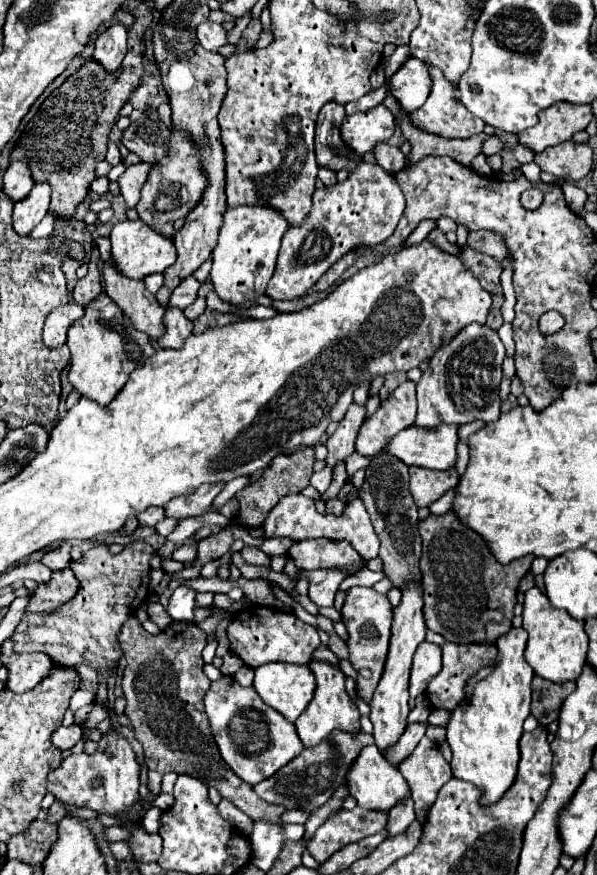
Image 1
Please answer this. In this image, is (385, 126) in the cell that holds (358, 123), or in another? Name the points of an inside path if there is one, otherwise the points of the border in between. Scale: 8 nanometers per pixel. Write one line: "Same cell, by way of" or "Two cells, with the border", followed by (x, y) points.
Same cell, by way of (375, 125)

